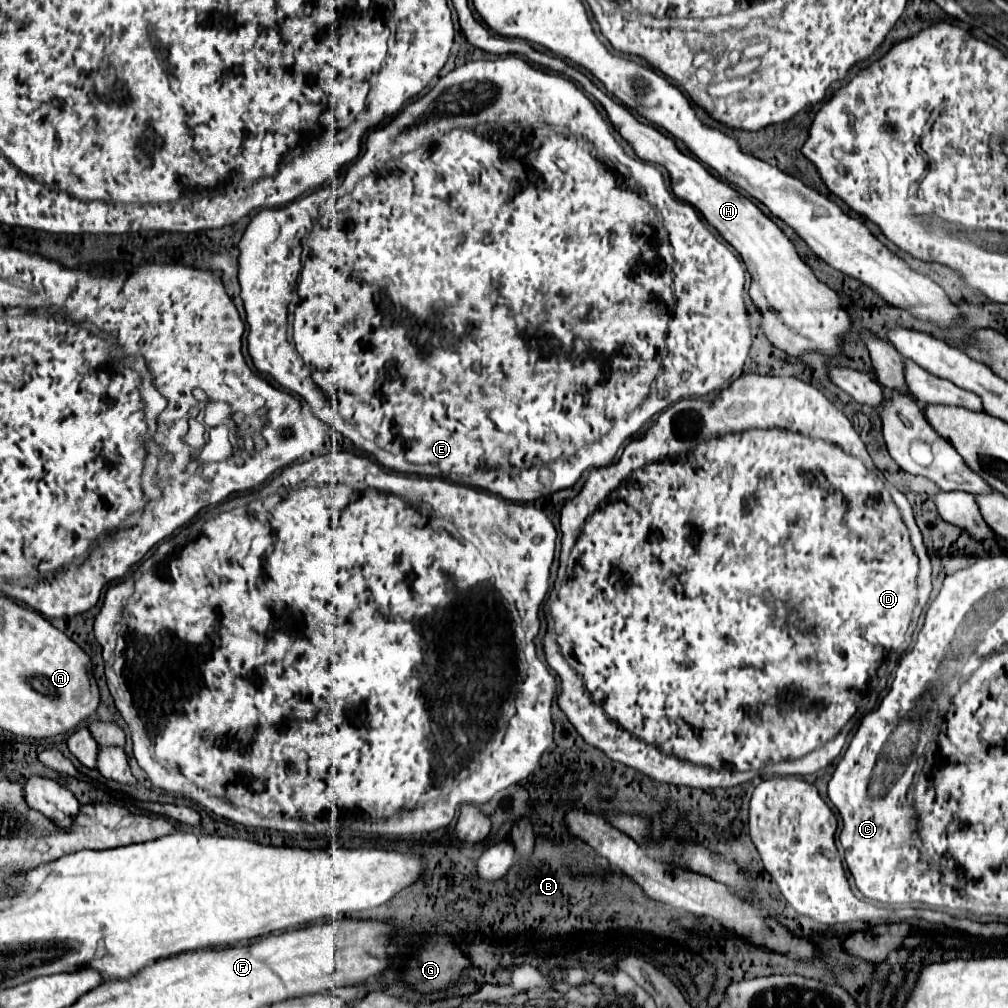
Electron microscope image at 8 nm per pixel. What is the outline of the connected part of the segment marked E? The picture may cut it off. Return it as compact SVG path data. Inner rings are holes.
M518 55L468 61L466 65L456 67L448 75L440 77L440 81L436 83L434 89L430 89L426 95L412 101L392 123L388 123L388 125L384 125L384 127L380 127L380 129L376 129L368 135L366 153L348 169L344 181L340 185L332 187L330 183L326 183L320 189L284 205L284 207L262 209L250 221L250 225L246 227L244 237L240 241L240 259L238 259L240 261L240 273L238 273L238 279L240 279L240 287L242 287L240 297L244 301L246 321L250 325L250 333L248 333L246 341L248 341L248 353L252 357L254 367L260 373L270 375L278 385L284 385L292 393L298 393L302 399L306 399L316 417L320 417L324 423L328 421L330 427L334 427L338 433L348 437L358 449L364 449L366 453L374 455L374 459L378 463L382 463L386 469L392 469L392 471L398 471L398 473L424 475L424 477L440 477L440 479L448 479L448 481L454 481L454 483L460 483L460 485L480 487L480 489L496 493L496 495L510 499L510 501L536 501L544 495L572 487L586 469L604 467L604 465L612 463L620 445L628 437L632 437L636 431L640 431L640 427L648 419L658 415L668 405L672 405L672 403L676 403L684 397L706 397L714 391L720 391L730 381L732 375L740 373L740 369L742 369L742 365L748 357L750 345L752 345L750 313L746 309L746 299L744 299L744 265L742 265L742 261L734 255L732 249L726 247L726 243L722 243L714 237L714 233L704 225L704 221L698 217L694 207L690 207L684 201L674 199L670 189L664 185L662 173L654 165L638 159L638 177L636 177L636 171L634 171L636 165L634 163L636 161L630 159L622 151L620 143L610 133L606 121L602 119L602 115L598 113L594 103L572 81L562 79L561 75L538 66L534 67ZM304 243L308 245L308 251L310 251L308 259L302 259ZM294 291L298 293L300 303L298 303L296 317L294 317L294 343L290 343L286 339L286 329L288 329L286 319L288 319L288 305L292 301ZM544 469L552 471L552 481L548 481L548 483L544 483L540 479L540 473Z

